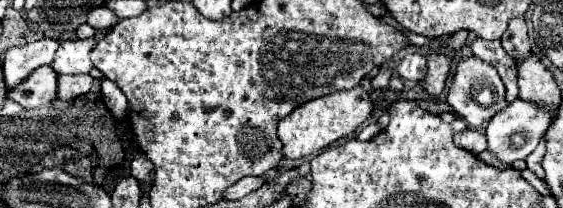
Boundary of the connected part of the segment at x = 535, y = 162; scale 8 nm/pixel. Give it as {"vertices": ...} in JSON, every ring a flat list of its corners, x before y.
{"vertices":[[545,140,539,142,539,146,535,148,535,152,533,152,529,158,525,158,525,162,527,162,527,168,545,182,545,172,543,172,543,168,541,168,541,158,543,158,543,154,545,154]]}

